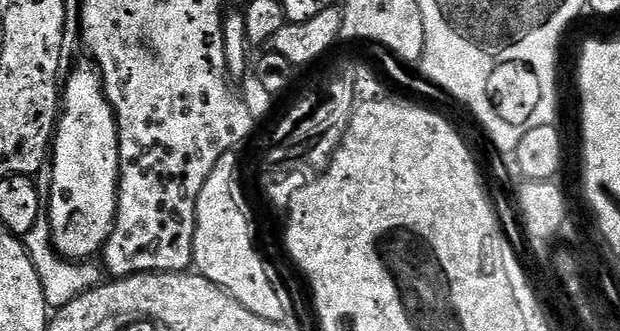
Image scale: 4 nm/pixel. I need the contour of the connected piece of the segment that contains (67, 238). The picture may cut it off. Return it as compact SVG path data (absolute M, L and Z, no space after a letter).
M91 65L80 66L68 78L68 83L62 86L62 117L57 121L54 143L50 148L50 170L52 166L52 191L46 194L46 217L52 226L52 243L56 245L56 252L62 258L69 260L88 260L99 255L104 249L106 240L116 223L116 193L120 187L120 137L118 136L118 124L116 113L112 110L108 98L104 94L104 83L100 81L99 70Z

